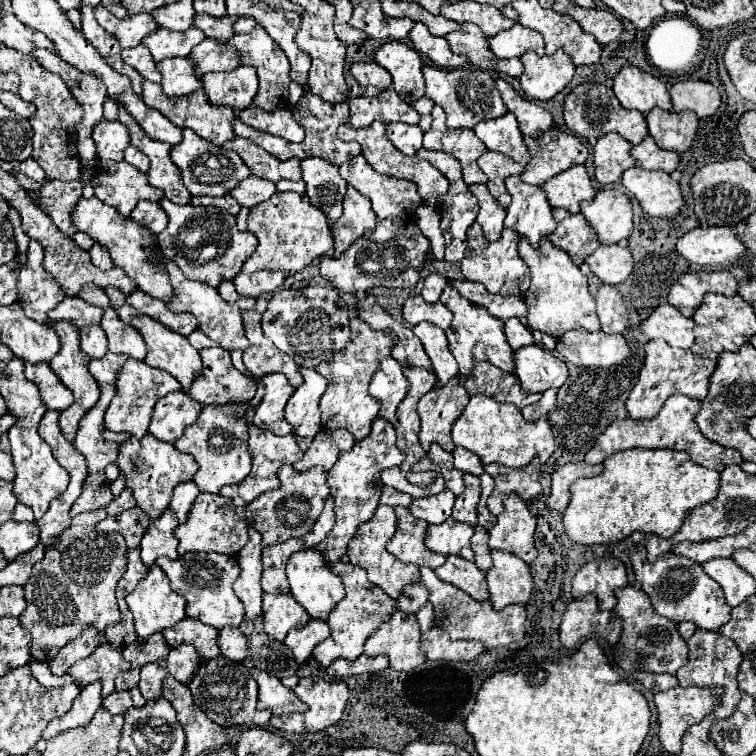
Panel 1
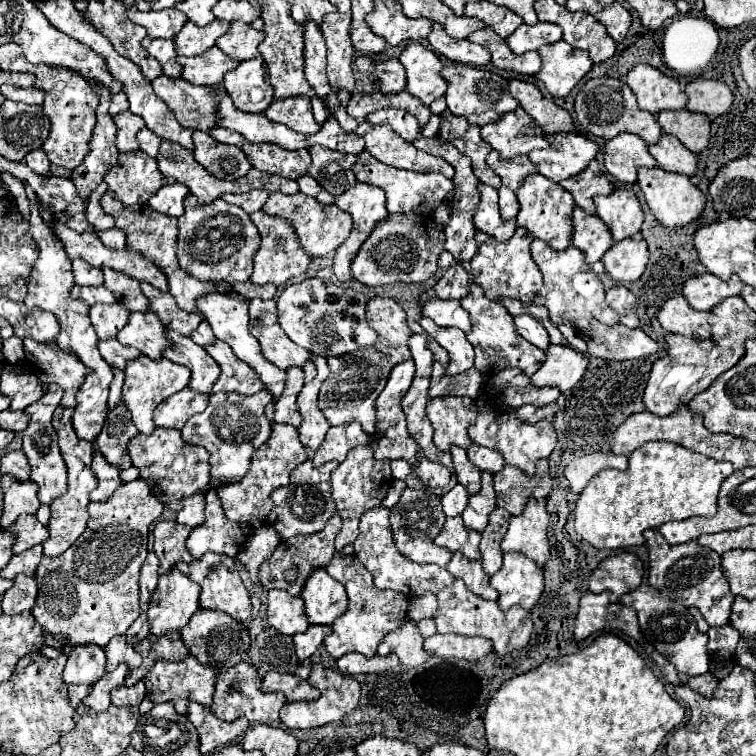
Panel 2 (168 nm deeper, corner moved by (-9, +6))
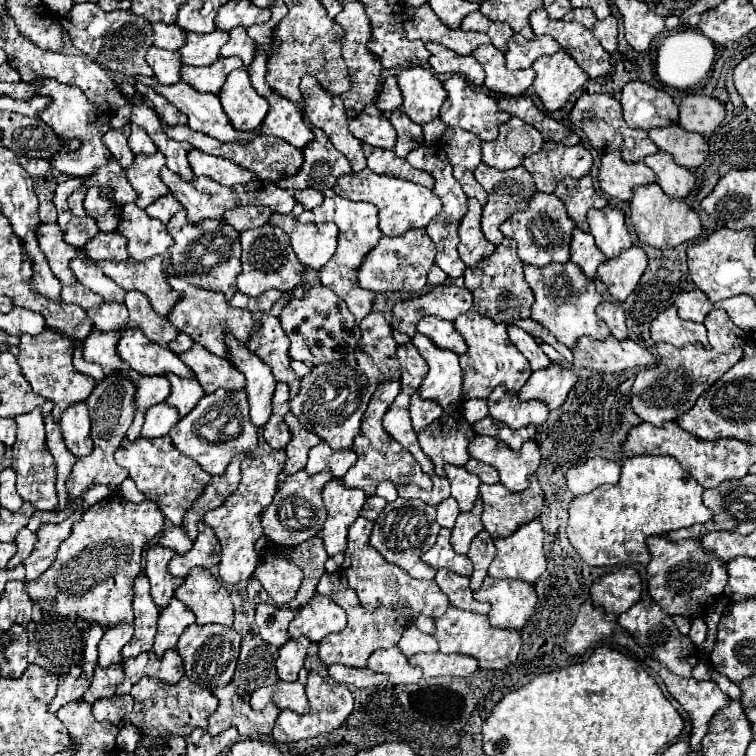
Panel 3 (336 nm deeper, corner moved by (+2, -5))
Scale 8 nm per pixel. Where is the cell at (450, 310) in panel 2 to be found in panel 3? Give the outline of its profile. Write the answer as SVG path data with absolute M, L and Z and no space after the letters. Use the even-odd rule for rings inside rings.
M426 316L424 320L420 320L418 324L418 332L428 336L438 348L444 348L444 350L452 350L456 352L458 356L466 352L466 344L464 344L464 338L456 332L454 324L448 322L448 320L440 320L436 316Z

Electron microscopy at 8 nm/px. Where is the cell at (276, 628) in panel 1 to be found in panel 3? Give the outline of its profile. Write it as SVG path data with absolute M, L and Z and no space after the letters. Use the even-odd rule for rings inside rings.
M256 606L256 624L260 628L260 636L274 646L284 646L288 642L288 624L294 618L294 612L284 606Z

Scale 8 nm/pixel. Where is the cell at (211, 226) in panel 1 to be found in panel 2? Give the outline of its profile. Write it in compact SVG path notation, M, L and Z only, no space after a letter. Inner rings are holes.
M195 195L185 197L185 213L179 217L179 239L177 239L177 259L181 269L201 281L247 281L253 269L255 251L261 245L259 231L255 229L249 215L215 199L213 203L197 203Z

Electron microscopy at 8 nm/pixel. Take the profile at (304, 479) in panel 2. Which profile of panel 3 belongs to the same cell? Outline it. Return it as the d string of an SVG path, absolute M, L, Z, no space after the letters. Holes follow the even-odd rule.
M300 470L292 476L280 480L276 496L268 508L262 510L262 528L264 534L280 546L298 546L308 538L320 534L320 528L326 520L326 508L322 502L322 488L332 480L332 472L322 470L314 476L308 476L306 470Z

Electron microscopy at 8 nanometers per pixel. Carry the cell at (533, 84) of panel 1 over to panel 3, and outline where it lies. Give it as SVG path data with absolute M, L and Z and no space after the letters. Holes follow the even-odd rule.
M566 50L542 56L532 68L536 70L534 90L548 112L560 110L568 98L588 80L586 72Z

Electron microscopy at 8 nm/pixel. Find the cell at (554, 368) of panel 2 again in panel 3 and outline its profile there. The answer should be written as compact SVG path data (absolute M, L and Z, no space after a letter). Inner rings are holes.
M552 364L550 368L532 372L524 388L518 392L518 398L540 400L540 402L546 402L550 410L556 410L564 404L574 384L576 384L576 374L570 368Z

